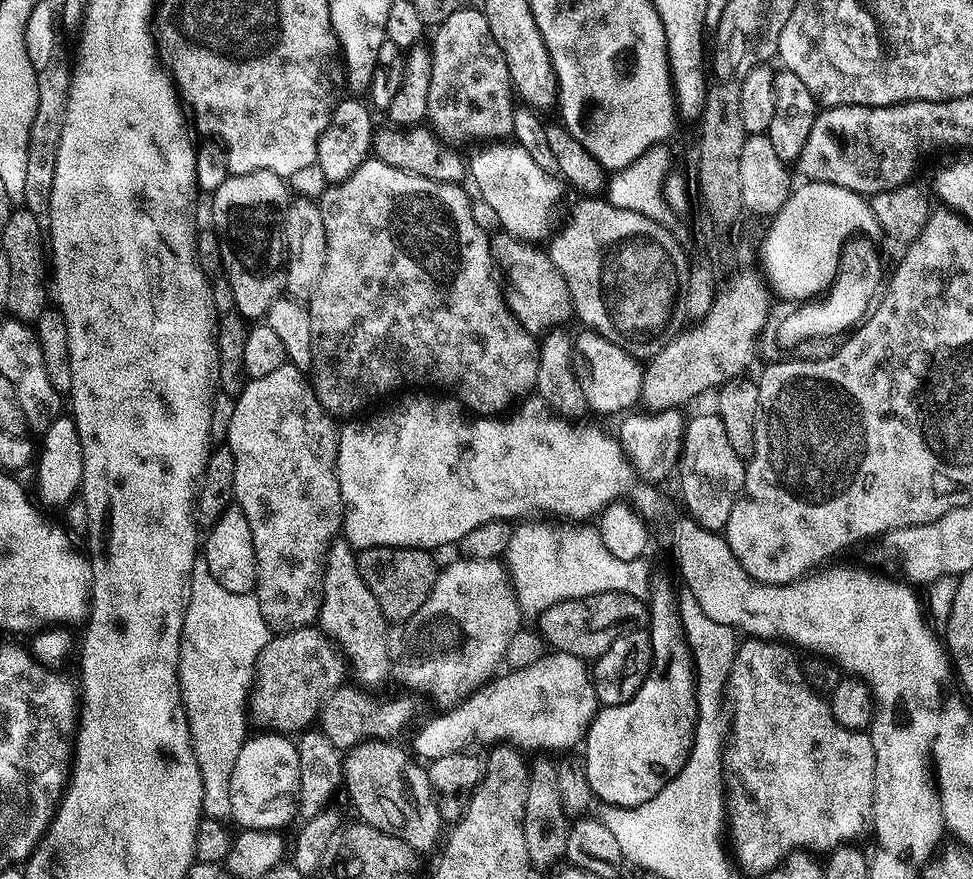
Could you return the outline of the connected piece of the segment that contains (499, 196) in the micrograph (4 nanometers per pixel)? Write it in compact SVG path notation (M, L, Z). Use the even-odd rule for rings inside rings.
M498 142L487 145L470 160L470 178L478 190L479 199L497 211L500 228L528 243L541 243L540 232L551 235L562 206L565 183L553 173L542 169L520 145ZM548 208L556 216L548 216Z

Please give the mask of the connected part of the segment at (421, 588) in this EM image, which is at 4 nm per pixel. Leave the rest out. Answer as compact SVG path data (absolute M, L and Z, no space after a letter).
M362 548L356 552L358 574L366 582L370 594L378 598L378 606L385 620L393 625L403 625L426 602L438 575L438 563L431 551L426 548Z

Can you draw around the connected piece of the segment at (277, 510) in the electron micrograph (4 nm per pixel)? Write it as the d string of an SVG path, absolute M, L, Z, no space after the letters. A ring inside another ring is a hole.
M285 362L278 366L263 378L254 378L245 383L239 396L236 397L234 415L230 421L230 430L226 446L234 454L234 497L235 503L239 504L242 514L250 522L250 534L254 538L254 558L256 559L256 591L254 593L258 606L262 610L262 618L268 624L269 629L277 633L291 632L293 628L307 628L317 623L320 615L320 604L324 600L322 585L324 582L324 557L328 554L328 547L333 540L341 535L344 522L344 503L340 493L340 483L336 473L336 455L338 454L338 424L328 411L321 406L312 389L309 377L299 368Z

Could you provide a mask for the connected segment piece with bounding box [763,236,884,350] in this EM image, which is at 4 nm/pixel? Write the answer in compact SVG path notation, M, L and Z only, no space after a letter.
M852 236L840 251L836 276L822 297L810 301L775 301L769 309L763 333L776 342L777 346L790 350L808 340L830 338L842 332L847 333L868 314L879 290L884 273L880 254L868 236Z

